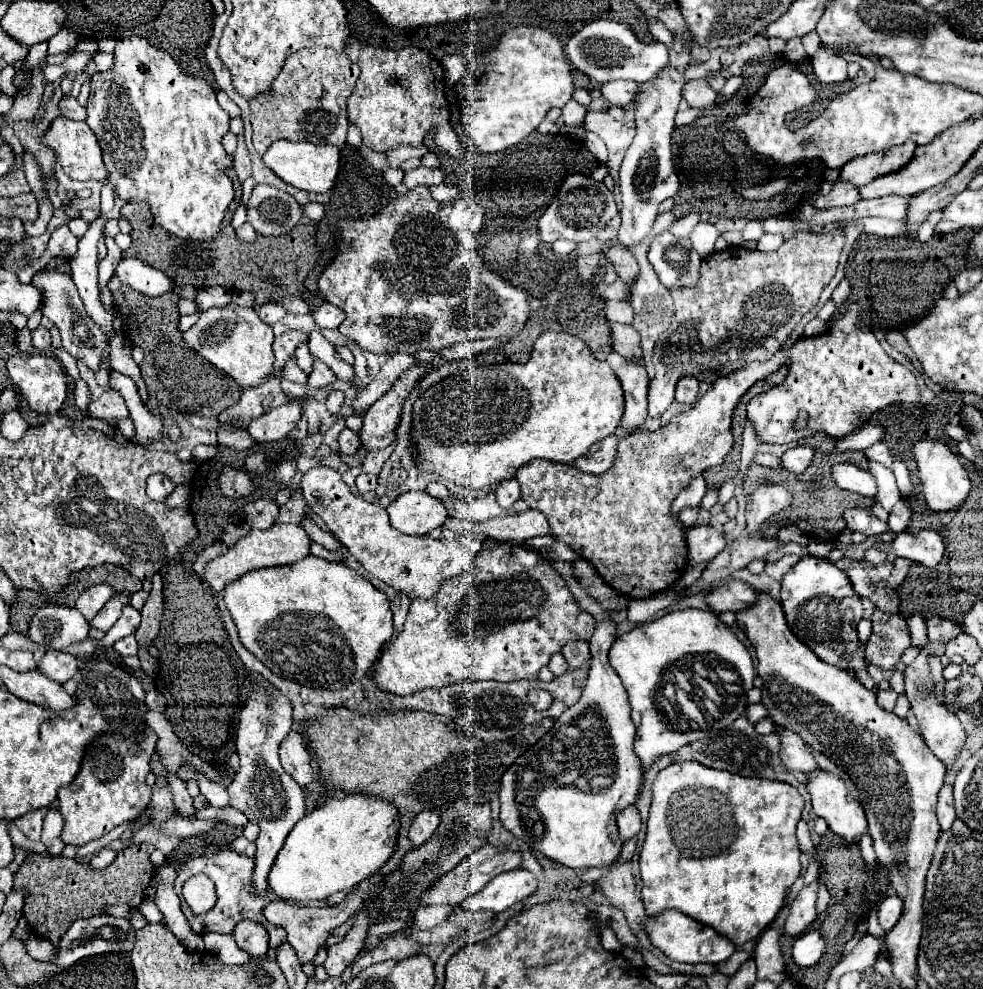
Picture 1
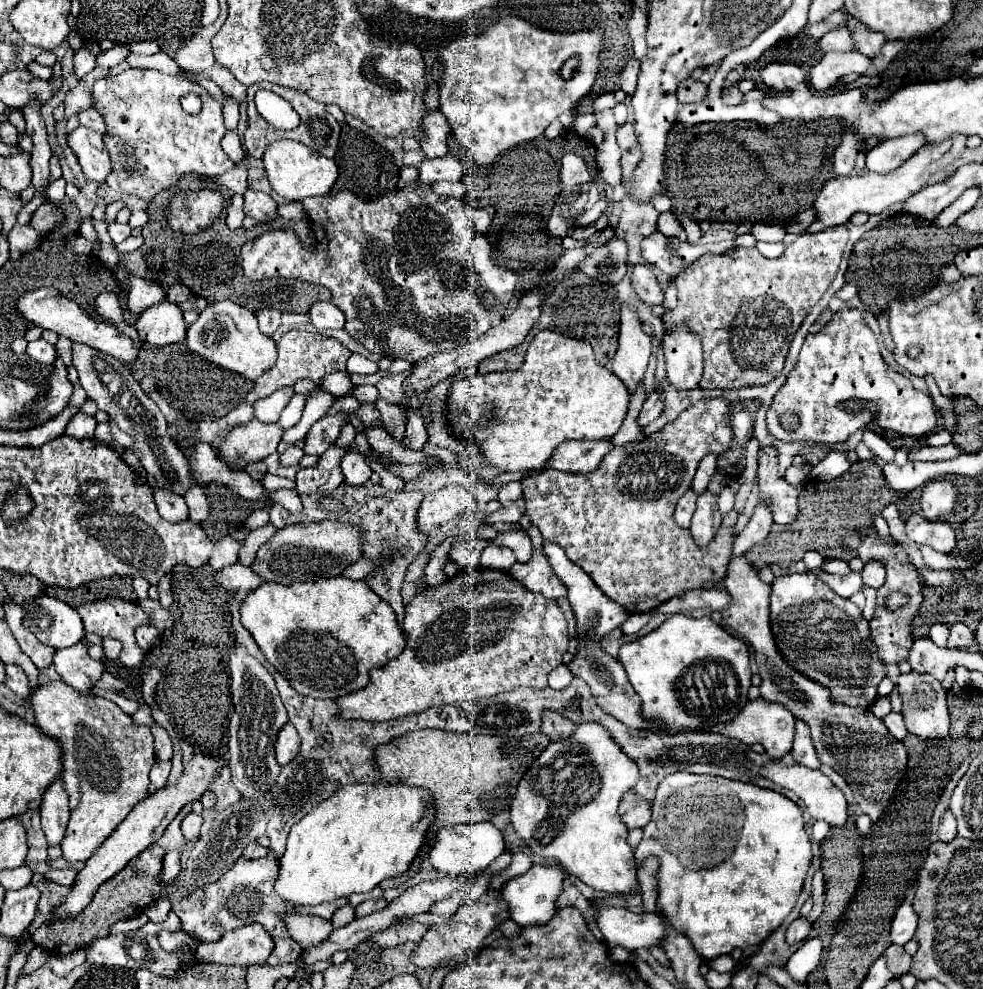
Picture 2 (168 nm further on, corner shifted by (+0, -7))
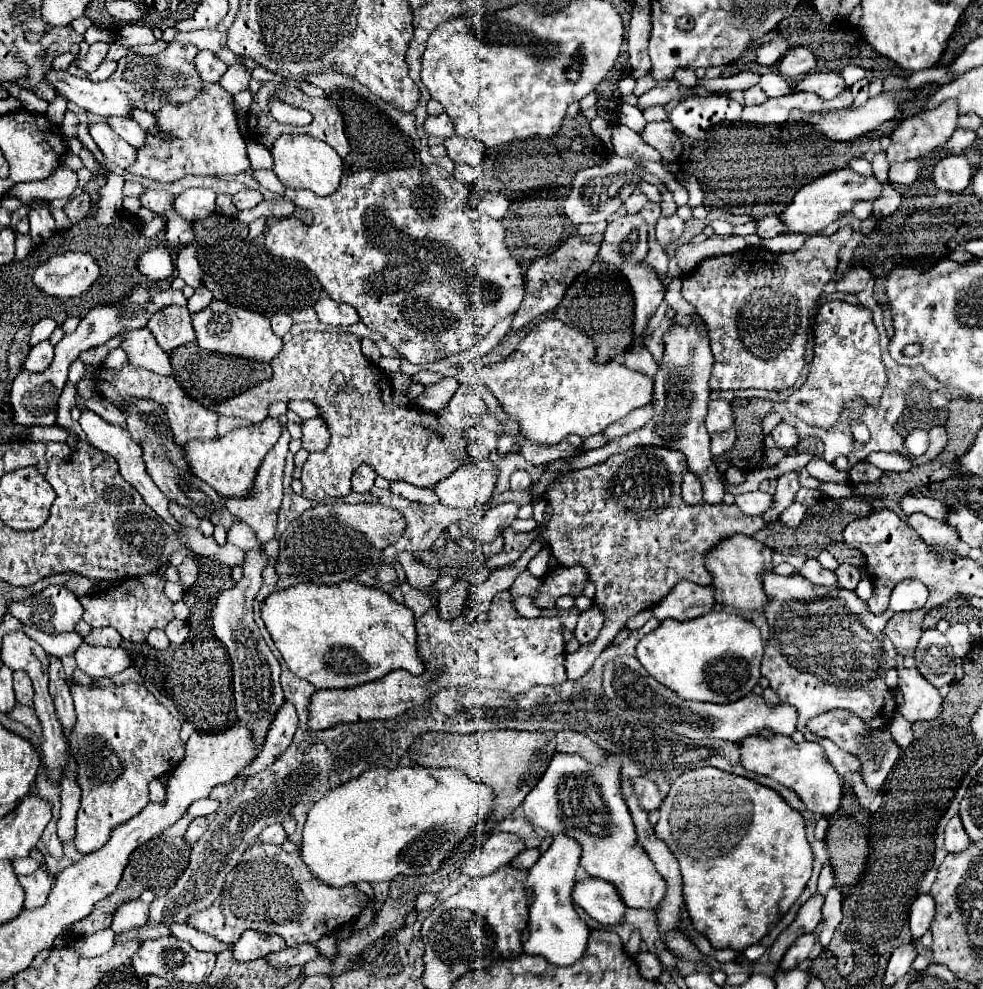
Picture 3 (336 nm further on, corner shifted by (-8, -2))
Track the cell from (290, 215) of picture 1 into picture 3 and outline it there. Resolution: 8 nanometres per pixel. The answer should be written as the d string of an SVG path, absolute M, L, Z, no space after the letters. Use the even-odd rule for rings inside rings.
M242 190L242 192L234 194L234 204L238 210L250 210L256 204L260 204L262 200L264 200L264 196L258 190Z

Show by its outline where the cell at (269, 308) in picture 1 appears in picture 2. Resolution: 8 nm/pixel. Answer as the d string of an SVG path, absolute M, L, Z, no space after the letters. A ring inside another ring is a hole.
M262 309L258 313L258 325L264 335L272 335L280 327L280 313L276 309Z

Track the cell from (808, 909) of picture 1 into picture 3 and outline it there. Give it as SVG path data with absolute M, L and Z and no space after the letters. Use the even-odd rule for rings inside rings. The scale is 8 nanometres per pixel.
M810 932L802 934L802 936L788 948L788 952L784 954L780 968L784 968L784 970L792 970L792 968L796 966L796 962L806 960L808 954L810 954L810 950L812 950L812 946L814 946L814 942L816 942L816 938L814 938Z

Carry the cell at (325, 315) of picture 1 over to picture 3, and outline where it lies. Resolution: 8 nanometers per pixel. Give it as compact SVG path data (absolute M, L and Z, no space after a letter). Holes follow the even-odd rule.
M322 296L314 308L316 308L320 322L324 322L324 324L350 326L350 324L356 324L360 320L356 308L352 308L350 304L340 304L328 296Z

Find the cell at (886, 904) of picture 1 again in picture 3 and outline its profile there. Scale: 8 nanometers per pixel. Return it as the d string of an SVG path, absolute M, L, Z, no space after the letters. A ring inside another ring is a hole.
M922 894L914 900L910 908L910 932L912 942L918 942L920 936L930 928L930 922L934 918L934 900L928 894Z

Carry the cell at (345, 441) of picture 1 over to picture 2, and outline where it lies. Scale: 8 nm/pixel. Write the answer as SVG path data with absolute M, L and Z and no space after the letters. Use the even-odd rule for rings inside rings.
M346 453L342 459L342 471L346 477L346 485L362 485L372 475L370 465L366 463L366 459L362 459L360 453Z

